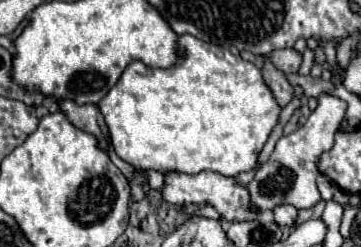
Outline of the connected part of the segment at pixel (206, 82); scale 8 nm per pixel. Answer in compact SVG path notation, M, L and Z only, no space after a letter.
M180 35L178 49L182 55L176 65L168 69L150 69L140 61L132 61L120 75L120 81L100 99L98 109L110 129L116 155L136 169L154 169L160 173L176 171L196 175L200 171L216 171L226 177L236 177L250 171L256 167L258 153L280 115L280 105L266 87L260 69L232 55L228 49L200 41L192 35Z

